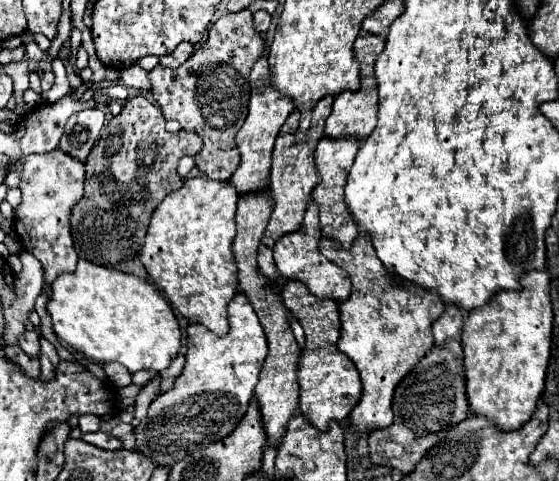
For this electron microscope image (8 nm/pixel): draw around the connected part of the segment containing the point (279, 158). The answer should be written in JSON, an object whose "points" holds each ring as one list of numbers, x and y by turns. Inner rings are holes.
{"points":[[327,95,325,99,319,99,317,105,313,107,313,111,311,111,313,119,311,119,311,129,309,129,309,139,307,141,303,141,303,143,293,141,293,133,295,133,297,123,299,123,299,113,297,111,293,111,287,117,287,121,281,127,279,137,275,141,273,161,271,161,271,177,269,177,269,195,273,199,273,211,271,211,267,231,265,231,261,247,259,247,259,253,261,253,259,255,259,271,261,271,261,275,265,275,265,279,271,279,271,283,279,279,279,271,275,269,275,263,265,263,265,261,271,261,271,249,273,249,277,237,301,227,307,203,311,199,311,189,319,181,315,165,313,165,313,151,315,151,319,139,323,137,323,125,325,125,325,119,327,119,329,111,331,111,331,103,333,103,333,95]]}

